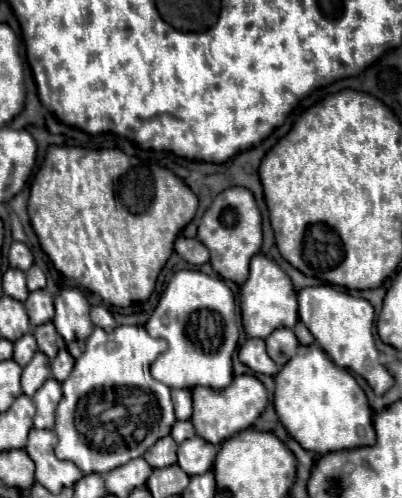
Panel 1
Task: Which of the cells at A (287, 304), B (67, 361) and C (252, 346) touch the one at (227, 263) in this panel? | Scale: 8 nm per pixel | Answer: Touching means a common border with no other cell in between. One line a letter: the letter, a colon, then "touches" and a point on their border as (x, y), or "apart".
A: touches (248, 267)
B: apart
C: apart

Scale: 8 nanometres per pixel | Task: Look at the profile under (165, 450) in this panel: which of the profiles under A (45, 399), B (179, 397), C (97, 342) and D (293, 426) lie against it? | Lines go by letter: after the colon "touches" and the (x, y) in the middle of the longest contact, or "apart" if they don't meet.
A: apart
B: apart
C: touches (155, 442)
D: apart

